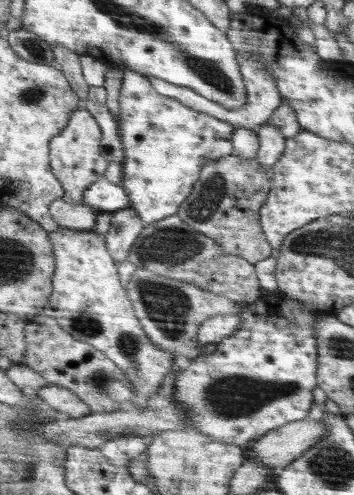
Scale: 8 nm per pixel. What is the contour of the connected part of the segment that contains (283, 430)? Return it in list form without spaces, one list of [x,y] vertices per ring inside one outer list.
[[[305,418],[270,431],[246,449],[246,459],[256,457],[264,466],[286,467],[327,437],[327,425],[320,419]]]

